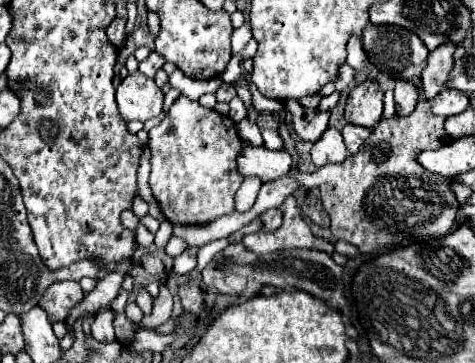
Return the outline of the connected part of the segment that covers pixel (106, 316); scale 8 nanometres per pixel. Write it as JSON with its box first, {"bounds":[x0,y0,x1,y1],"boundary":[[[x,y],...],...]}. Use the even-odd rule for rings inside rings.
{"bounds":[91,308,115,342],"boundary":[[[103,308],[91,324],[91,336],[99,342],[113,342],[115,340],[113,318],[115,318],[115,314],[111,312],[111,308]]]}

